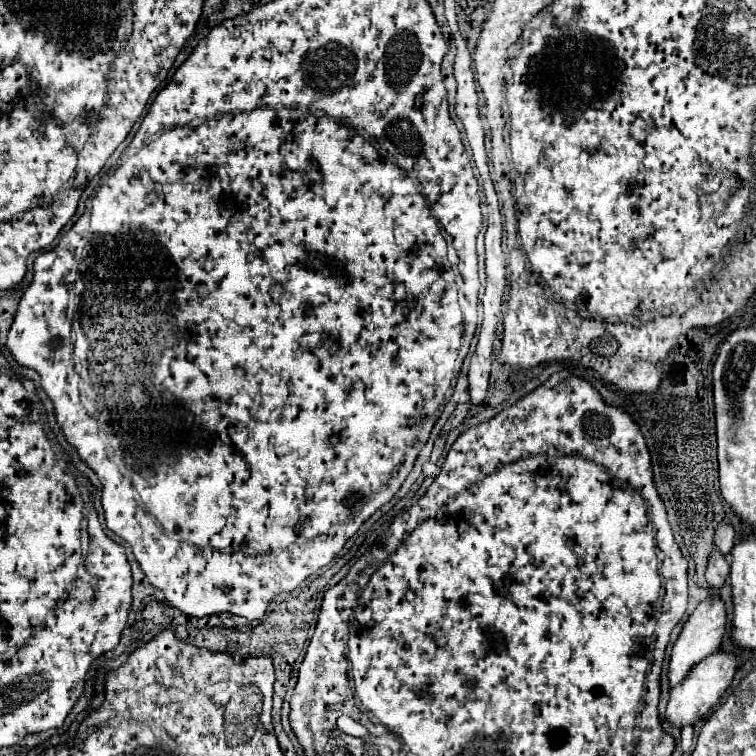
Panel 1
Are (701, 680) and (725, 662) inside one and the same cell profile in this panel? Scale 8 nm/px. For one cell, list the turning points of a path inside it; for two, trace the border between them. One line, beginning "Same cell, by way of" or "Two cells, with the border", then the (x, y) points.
Same cell, by way of (711, 666)

